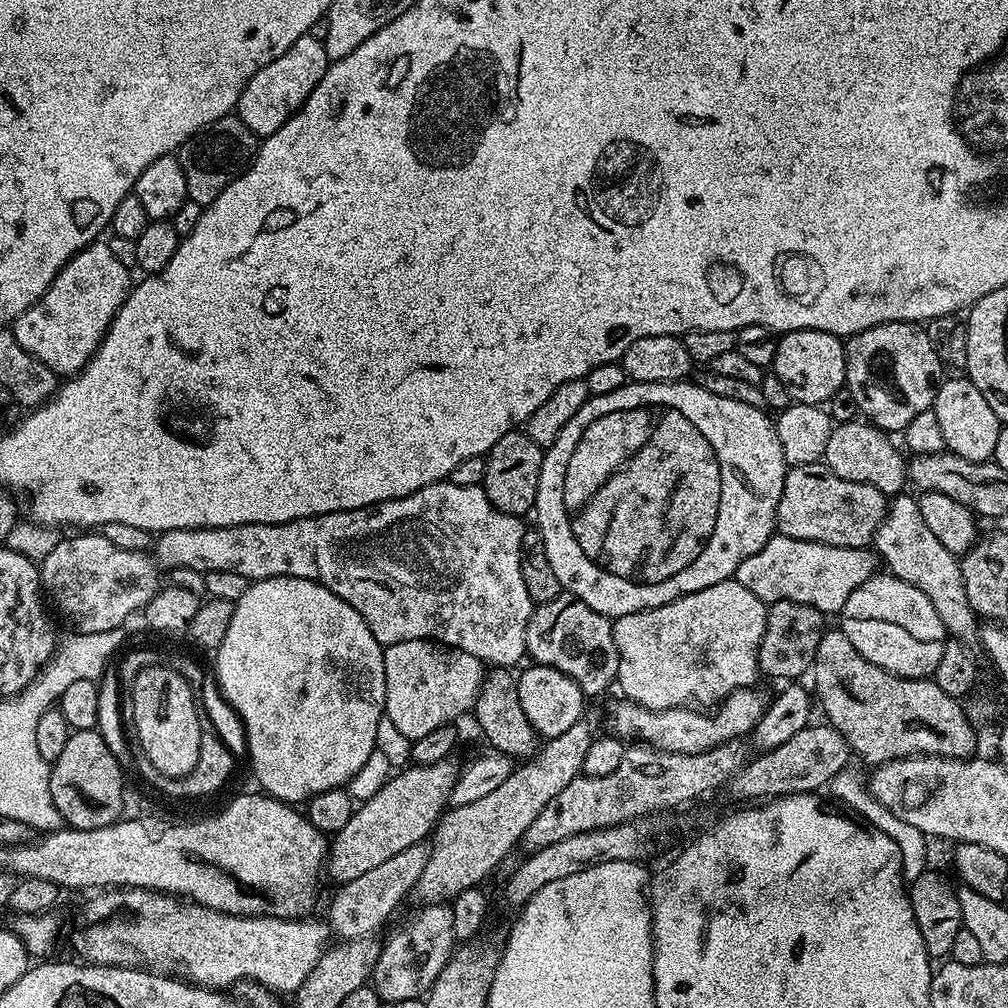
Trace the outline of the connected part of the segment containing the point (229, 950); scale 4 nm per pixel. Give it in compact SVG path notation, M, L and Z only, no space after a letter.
M146 888L104 890L93 896L96 897L84 908L84 925L72 936L72 948L81 956L77 956L81 961L90 964L105 964L111 968L145 968L155 970L161 974L174 973L177 977L183 978L185 981L201 988L224 990L227 989L227 984L238 983L237 985L239 985L241 982L255 982L271 990L273 993L288 992L288 994L294 994L300 989L302 982L306 982L310 970L314 970L318 958L330 944L330 939L328 940L330 929L323 919L312 920L313 918L301 918L298 920L283 920L273 916L235 916L234 914L226 914L225 912L208 908L204 904L197 904L187 898L174 896L167 892L153 892Z

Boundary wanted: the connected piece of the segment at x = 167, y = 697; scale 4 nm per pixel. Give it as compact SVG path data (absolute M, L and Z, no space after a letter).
M167 663L142 668L130 687L130 699L133 704L134 740L144 751L143 757L149 759L160 775L167 778L179 778L189 775L198 761L200 735L202 733L202 712L198 707L198 696L188 684L189 677L175 672Z

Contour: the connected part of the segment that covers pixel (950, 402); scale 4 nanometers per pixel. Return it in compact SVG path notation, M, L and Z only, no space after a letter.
M956 374L953 380L947 380L937 387L936 400L932 403L932 409L938 414L945 449L958 458L969 459L970 462L991 461L1002 427L998 414L994 414L994 409L990 402L986 402L982 390L978 390L978 386L974 386L967 375Z

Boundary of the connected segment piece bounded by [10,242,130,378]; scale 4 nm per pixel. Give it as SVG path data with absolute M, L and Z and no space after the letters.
M106 242L90 243L68 259L66 266L56 275L54 282L42 294L42 298L38 298L34 306L30 306L21 316L17 316L10 330L16 335L26 354L34 354L34 358L50 366L50 370L54 370L57 377L71 378L92 361L92 355L104 341L104 335L108 333L112 319L128 297L128 276L129 268L122 266L122 262L114 258L114 253Z

